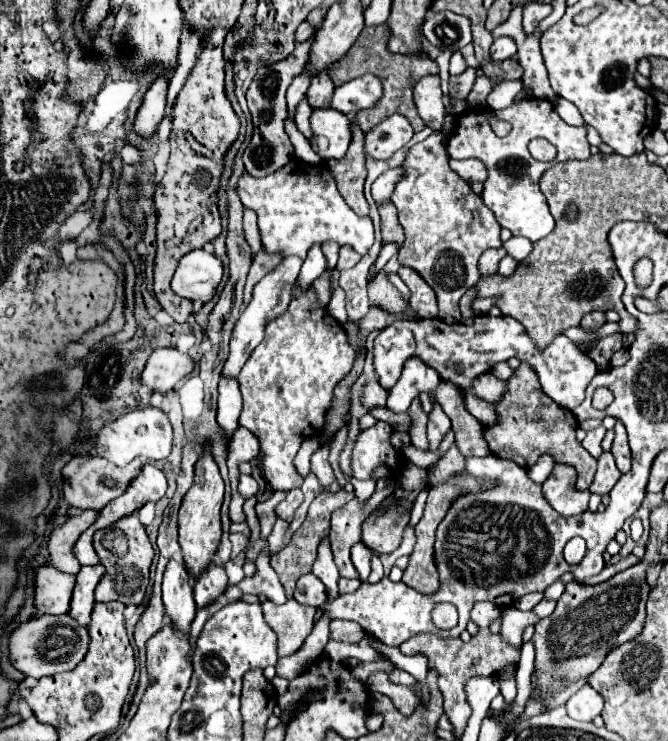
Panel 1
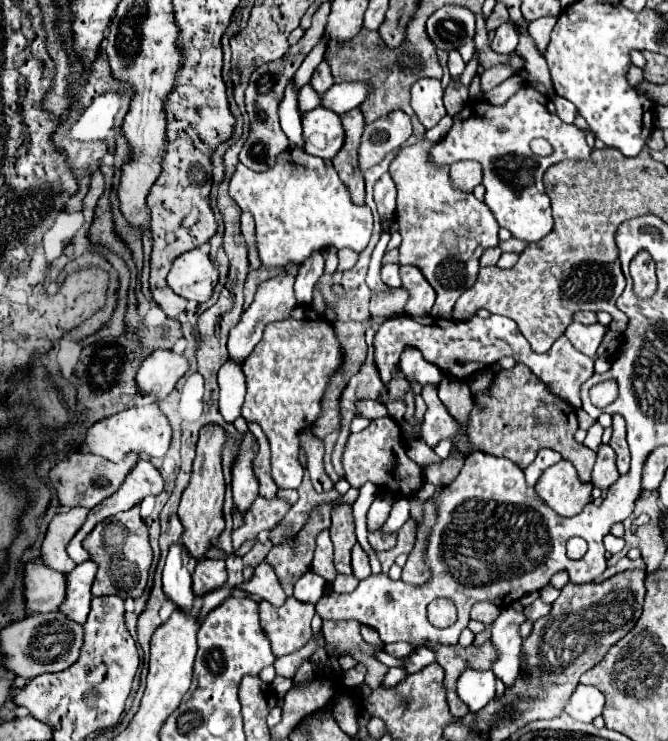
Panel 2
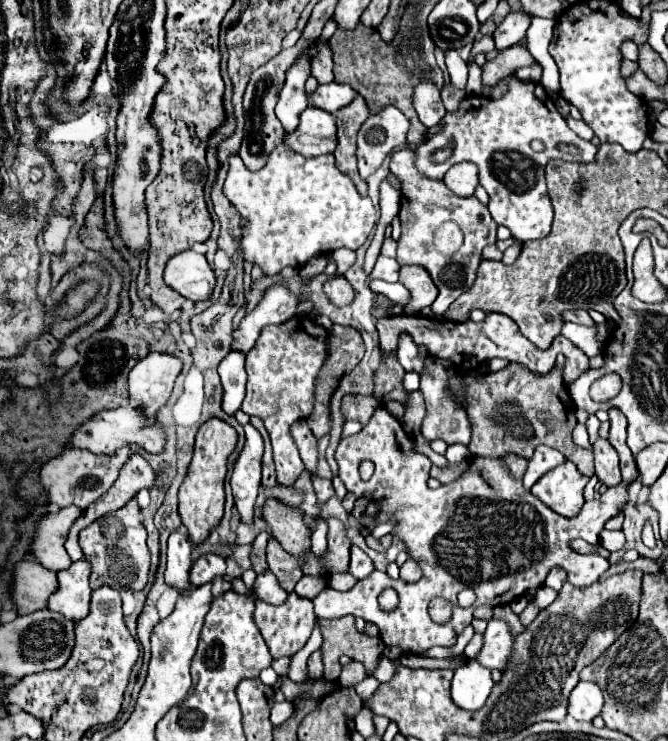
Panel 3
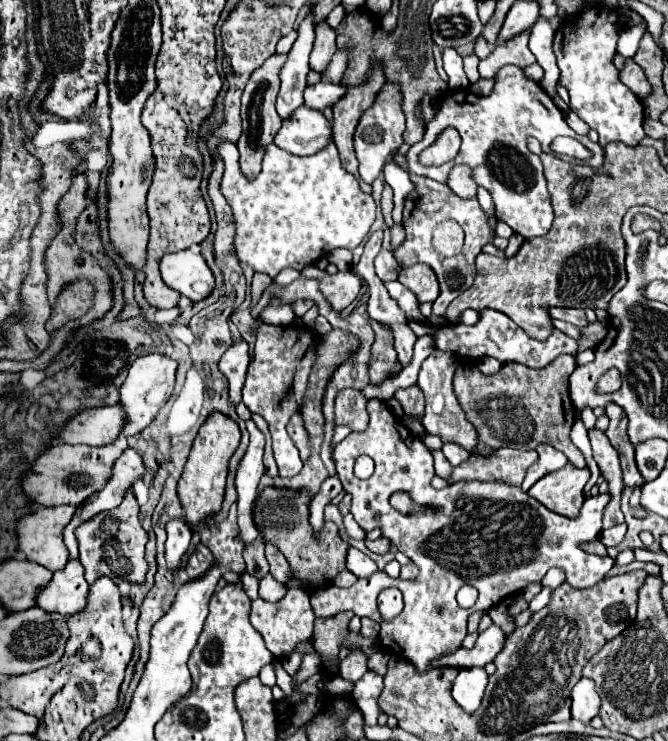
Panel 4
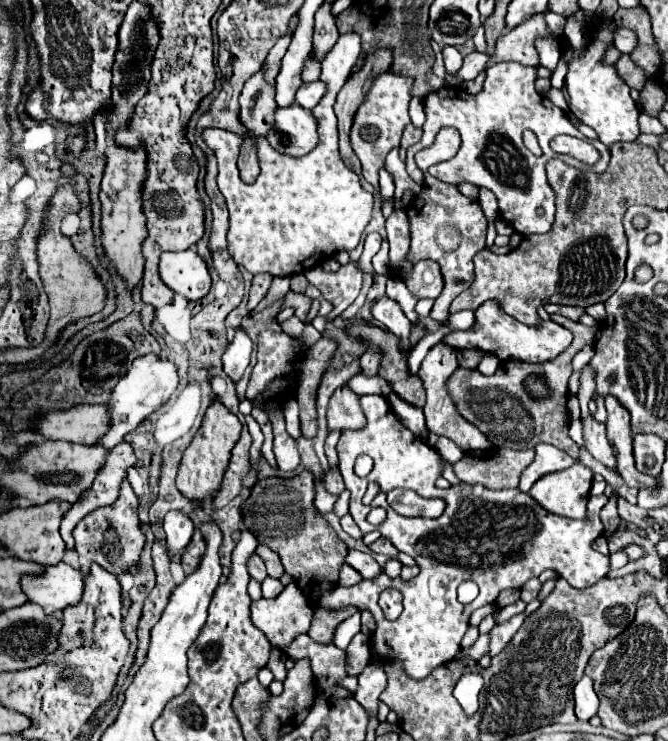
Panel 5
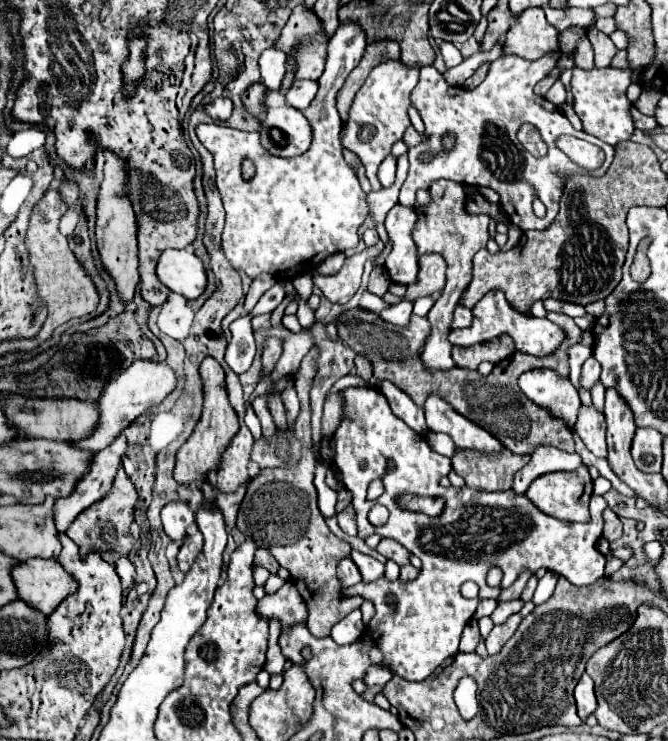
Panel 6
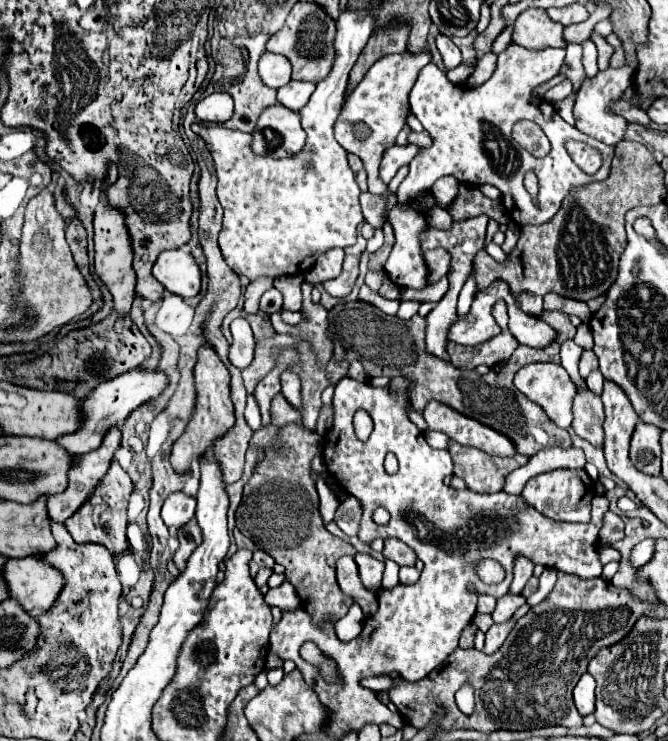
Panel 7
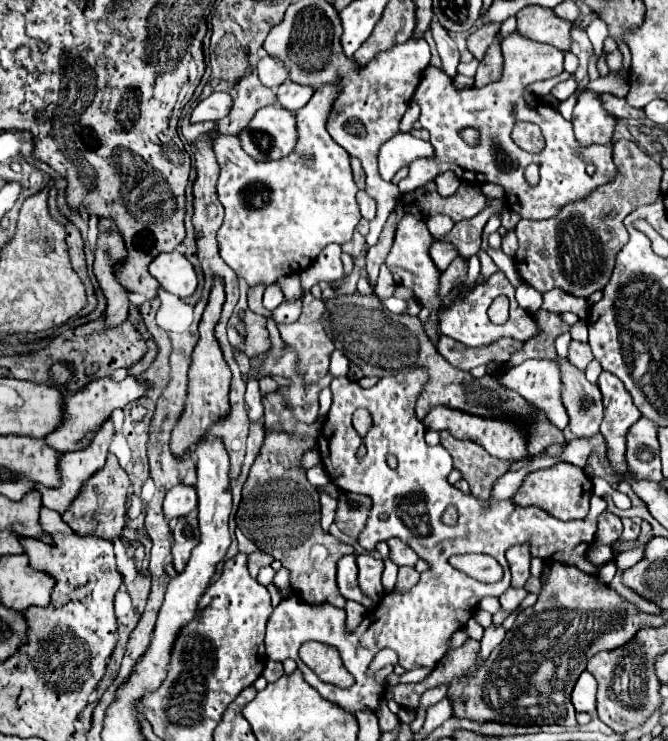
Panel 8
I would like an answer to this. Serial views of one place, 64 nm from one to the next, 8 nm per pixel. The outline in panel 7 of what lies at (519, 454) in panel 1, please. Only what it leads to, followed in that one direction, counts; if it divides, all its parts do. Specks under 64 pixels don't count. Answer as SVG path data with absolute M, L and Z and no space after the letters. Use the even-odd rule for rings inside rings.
M340 302L328 314L328 322L330 322L328 328L340 340L342 348L346 348L354 358L358 358L364 364L366 372L372 378L374 376L388 376L388 378L406 376L412 384L410 396L412 396L412 406L416 410L424 410L424 406L430 400L438 400L442 404L448 404L456 412L468 418L474 418L480 424L494 428L496 432L502 432L504 436L510 436L510 440L514 440L516 452L524 456L534 456L538 450L548 446L560 446L560 448L572 446L570 434L560 430L556 424L552 424L546 412L538 404L530 402L524 394L518 394L518 390L512 384L514 374L526 364L534 364L534 362L560 364L560 344L566 340L572 340L576 334L576 326L572 326L568 314L542 312L540 318L552 324L552 328L558 332L558 338L544 350L518 346L510 356L510 360L490 368L490 372L486 374L486 390L482 388L484 382L476 370L460 370L460 368L454 368L450 362L444 362L440 358L426 354L426 344L424 344L426 320L418 314L412 316L408 322L402 322L400 318L388 316L364 302L354 302L354 304Z

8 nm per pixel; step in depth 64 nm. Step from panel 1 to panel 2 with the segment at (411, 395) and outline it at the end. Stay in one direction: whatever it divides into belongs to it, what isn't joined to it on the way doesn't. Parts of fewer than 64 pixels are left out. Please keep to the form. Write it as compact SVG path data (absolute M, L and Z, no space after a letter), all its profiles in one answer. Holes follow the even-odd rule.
M406 348L406 352L400 358L400 370L404 374L404 378L408 380L408 384L418 382L420 386L438 386L438 382L442 380L442 372L438 372L438 368L430 362L426 362L422 358L422 354L414 348ZM390 400L385 404L388 412L390 412L390 416L396 420L396 422L402 422L402 418L404 418L404 412L406 412L406 402L402 402L402 400Z

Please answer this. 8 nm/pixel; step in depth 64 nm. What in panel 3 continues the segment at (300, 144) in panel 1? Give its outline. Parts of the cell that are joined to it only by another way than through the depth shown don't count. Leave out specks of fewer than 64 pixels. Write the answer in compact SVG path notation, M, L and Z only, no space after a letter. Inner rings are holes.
M302 52L296 64L288 70L286 84L276 104L276 116L282 122L284 132L294 132L294 128L298 128L298 114L302 114L302 110L308 106L308 98L304 94L304 82L310 76L310 62L306 54L308 52Z

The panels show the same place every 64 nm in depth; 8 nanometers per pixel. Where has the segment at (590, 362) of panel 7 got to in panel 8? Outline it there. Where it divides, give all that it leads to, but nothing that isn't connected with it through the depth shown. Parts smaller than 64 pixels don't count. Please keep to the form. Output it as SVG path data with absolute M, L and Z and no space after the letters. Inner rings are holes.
M572 340L572 344L570 344L570 362L572 362L578 370L584 372L586 366L588 366L592 360L594 360L594 354L590 352L590 346Z

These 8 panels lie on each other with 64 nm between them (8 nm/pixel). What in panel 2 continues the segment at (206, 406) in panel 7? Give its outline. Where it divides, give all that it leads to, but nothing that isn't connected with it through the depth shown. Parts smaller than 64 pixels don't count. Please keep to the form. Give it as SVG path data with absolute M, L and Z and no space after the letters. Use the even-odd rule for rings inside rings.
M210 424L202 428L198 448L196 448L196 460L192 468L192 480L190 480L190 486L182 492L182 500L178 506L178 518L184 526L182 544L188 550L188 554L198 562L212 546L212 540L218 538L224 530L224 518L222 518L224 476L222 476L222 464L220 464L220 450L224 446L224 440L226 440L226 432L220 426Z

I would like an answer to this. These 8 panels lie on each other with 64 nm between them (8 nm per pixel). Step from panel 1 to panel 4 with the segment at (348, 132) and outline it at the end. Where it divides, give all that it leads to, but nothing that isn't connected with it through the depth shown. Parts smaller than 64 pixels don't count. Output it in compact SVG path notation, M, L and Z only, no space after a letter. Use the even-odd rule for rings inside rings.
M298 108L292 120L284 120L274 144L296 156L312 156L332 142L330 120L314 108Z

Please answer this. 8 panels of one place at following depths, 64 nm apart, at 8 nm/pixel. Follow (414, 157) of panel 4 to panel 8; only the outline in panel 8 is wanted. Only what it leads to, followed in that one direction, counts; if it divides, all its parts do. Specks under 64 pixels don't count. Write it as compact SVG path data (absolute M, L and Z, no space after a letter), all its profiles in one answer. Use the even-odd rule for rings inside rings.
M514 32L502 42L502 58L504 68L500 80L482 88L456 90L452 78L446 76L440 68L428 66L424 70L422 80L414 92L414 102L420 106L418 122L430 132L434 154L424 160L414 160L408 166L408 176L398 184L400 194L414 192L414 188L422 188L422 184L428 184L442 172L452 170L464 182L492 182L502 186L506 192L504 200L508 210L514 210L516 214L520 214L520 218L546 220L556 216L564 204L582 200L594 190L594 186L602 186L616 176L612 146L572 146L572 142L576 142L572 122L564 120L560 112L552 110L542 98L536 98L528 90L528 84L552 78L564 71L564 52L550 44L522 38L518 32ZM516 120L528 120L540 126L546 138L546 148L540 154L524 152L514 144L510 132ZM464 128L474 128L480 132L476 146L470 146L462 140L460 130ZM530 162L538 164L540 168L540 182L534 188L524 180L524 168ZM588 162L596 164L596 172L592 176L588 176L584 170Z

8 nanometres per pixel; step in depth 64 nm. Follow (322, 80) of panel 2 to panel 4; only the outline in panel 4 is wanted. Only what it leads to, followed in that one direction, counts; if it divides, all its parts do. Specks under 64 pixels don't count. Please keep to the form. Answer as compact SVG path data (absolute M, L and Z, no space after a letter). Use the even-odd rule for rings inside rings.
M322 22L316 28L314 50L310 54L310 68L318 74L324 74L334 52L336 52L336 32L332 28L328 28L326 22Z

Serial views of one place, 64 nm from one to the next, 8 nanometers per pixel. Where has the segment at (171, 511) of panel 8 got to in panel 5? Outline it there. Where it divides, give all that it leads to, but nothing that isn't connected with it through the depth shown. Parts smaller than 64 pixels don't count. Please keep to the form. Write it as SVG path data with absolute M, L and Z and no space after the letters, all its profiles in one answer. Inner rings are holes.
M168 512L164 518L164 530L166 530L168 556L174 556L176 552L188 546L194 526L192 526L192 520L182 512Z

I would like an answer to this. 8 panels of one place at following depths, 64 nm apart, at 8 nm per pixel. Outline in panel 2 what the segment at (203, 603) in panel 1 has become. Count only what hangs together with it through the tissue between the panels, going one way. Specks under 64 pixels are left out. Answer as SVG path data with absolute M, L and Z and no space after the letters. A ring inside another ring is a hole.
M200 560L196 564L196 570L192 574L192 588L196 596L206 596L208 592L220 588L222 584L226 584L226 566L224 560Z

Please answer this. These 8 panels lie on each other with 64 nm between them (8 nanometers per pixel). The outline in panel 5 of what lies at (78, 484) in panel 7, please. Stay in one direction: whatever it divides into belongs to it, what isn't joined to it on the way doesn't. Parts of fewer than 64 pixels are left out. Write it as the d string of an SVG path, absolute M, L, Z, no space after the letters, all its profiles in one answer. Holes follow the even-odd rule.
M122 442L110 450L108 462L98 472L92 488L80 496L80 500L70 508L70 512L62 520L60 534L62 534L68 550L74 550L74 538L72 538L74 526L92 510L110 506L110 504L114 504L114 500L118 500L120 484L126 478L128 468L132 468L132 466L136 466L136 456L128 442Z

